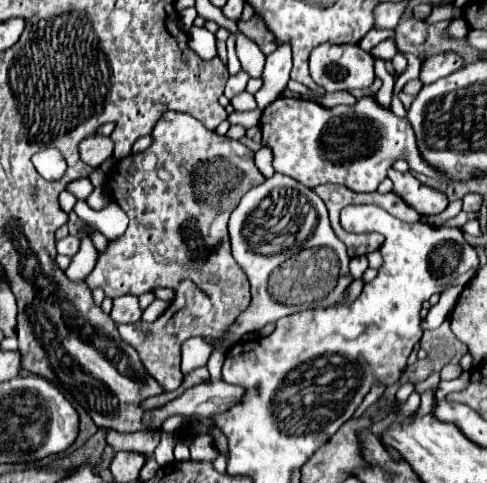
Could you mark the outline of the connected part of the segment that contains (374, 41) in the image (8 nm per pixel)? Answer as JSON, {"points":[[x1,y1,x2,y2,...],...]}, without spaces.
{"points":[[372,29,365,35,365,37,360,41,359,46,367,51,370,52,375,45,379,44,380,42,384,41,389,37,395,37,394,30,378,30]]}

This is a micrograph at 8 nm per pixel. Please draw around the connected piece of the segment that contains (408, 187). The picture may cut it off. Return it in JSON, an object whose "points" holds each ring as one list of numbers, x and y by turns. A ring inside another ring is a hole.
{"points":[[391,167,387,171,387,177,393,181,393,193,405,199,407,205,411,205,419,215,439,215,449,205,449,199,445,193,423,185,409,171,399,173]]}

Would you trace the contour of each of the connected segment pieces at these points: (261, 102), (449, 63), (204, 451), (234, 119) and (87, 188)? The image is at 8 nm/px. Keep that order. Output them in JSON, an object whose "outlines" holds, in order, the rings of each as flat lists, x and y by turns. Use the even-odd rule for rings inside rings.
{"outlines":[[[277,47,271,55,266,56,262,77,263,87,255,93,259,109,265,109,275,99,279,99,281,91,287,88,292,65,292,51,289,47]],[[449,51,439,53,439,55,435,55,435,57,431,57,429,61,423,63,419,79,421,79,423,85,429,85,429,83,435,83,441,77,447,77,449,73,453,73,461,67,463,67,463,57,461,55,457,55,453,51,451,53]],[[197,435,193,439,193,443,189,445,189,449,191,449,193,461,213,461,215,455,219,455,219,451,215,449,215,443,209,435]],[[253,109,253,111,247,111,247,113,239,113,239,111,233,111,231,115,228,115,228,121,231,125,241,125,245,129,249,127,255,127,261,119,261,111,259,109]],[[77,179,77,181,73,181,73,183,67,187,67,191,71,191,77,199,83,199,83,201,85,201,85,199,91,195,93,185,91,185,89,179]]]}

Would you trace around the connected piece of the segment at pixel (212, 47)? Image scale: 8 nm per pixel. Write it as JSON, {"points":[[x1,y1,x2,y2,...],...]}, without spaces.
{"points":[[191,27,189,29,189,47,201,57,201,59,213,59,217,55,215,35,209,33,205,27]]}

